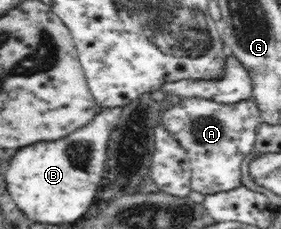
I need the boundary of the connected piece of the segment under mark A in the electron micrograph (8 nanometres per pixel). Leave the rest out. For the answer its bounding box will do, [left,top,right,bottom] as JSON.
[160,97,263,195]

